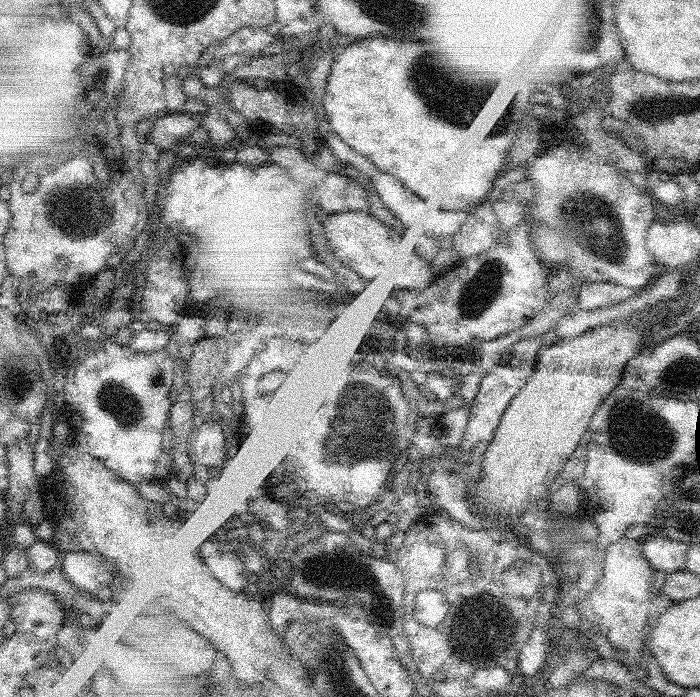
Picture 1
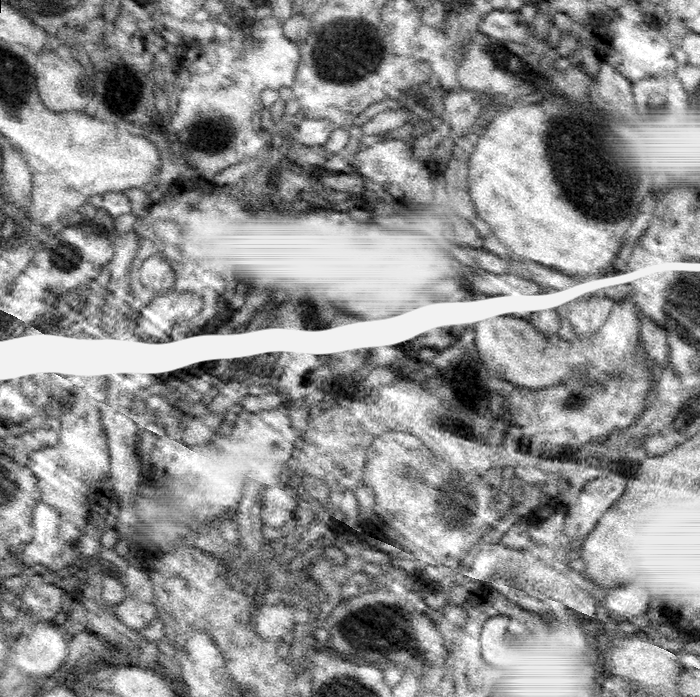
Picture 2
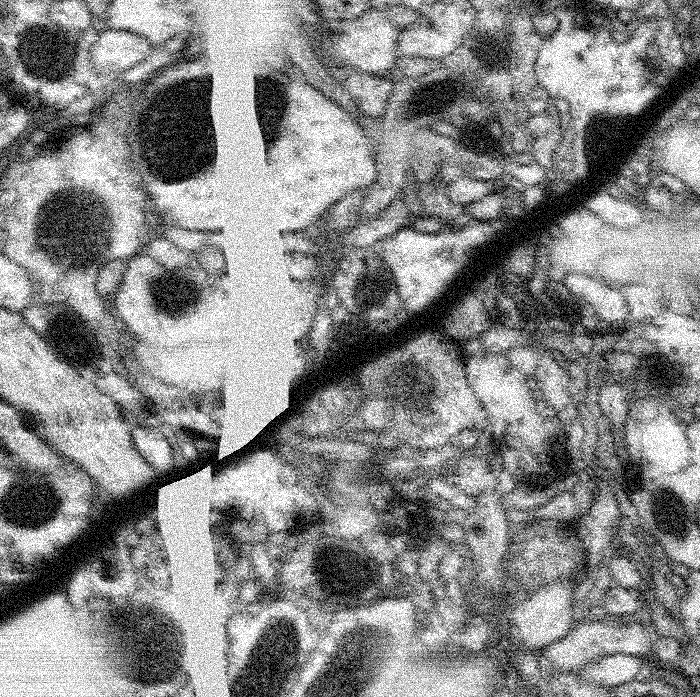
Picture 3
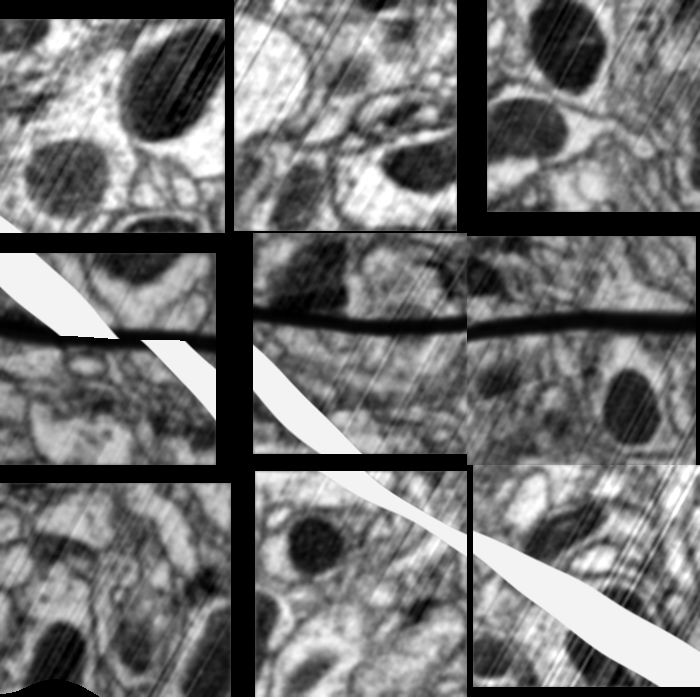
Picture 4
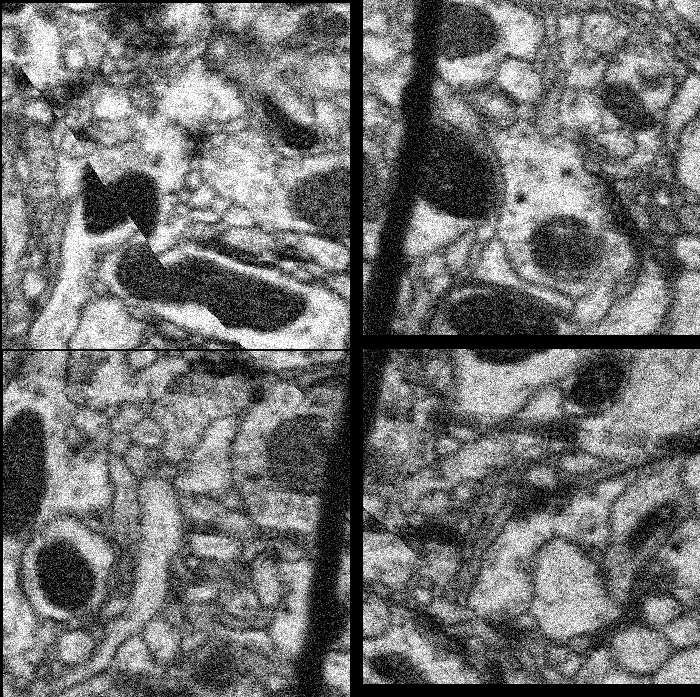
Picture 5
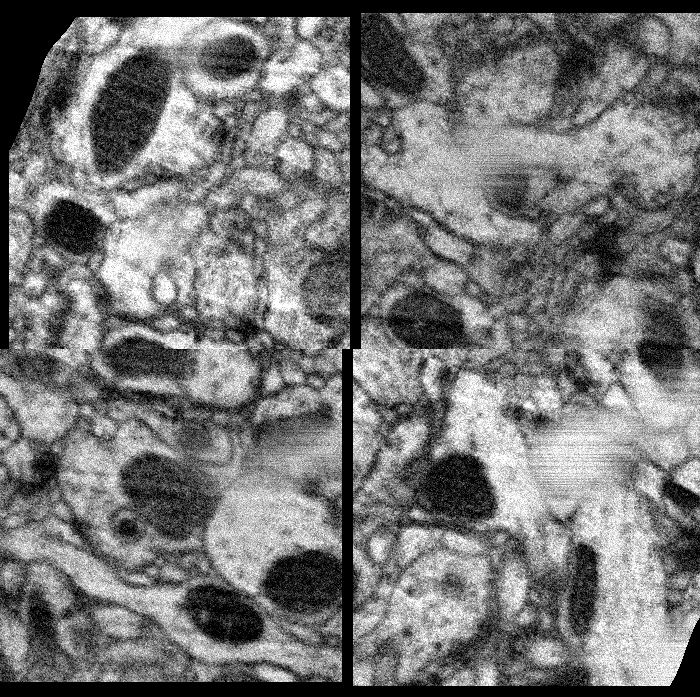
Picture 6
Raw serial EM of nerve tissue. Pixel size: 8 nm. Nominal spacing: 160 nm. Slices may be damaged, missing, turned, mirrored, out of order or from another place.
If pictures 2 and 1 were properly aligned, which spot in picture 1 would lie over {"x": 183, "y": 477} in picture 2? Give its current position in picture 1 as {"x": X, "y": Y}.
{"x": 106, "y": 433}

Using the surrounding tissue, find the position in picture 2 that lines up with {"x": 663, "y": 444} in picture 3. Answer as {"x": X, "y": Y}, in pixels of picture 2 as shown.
{"x": 77, "y": 467}

